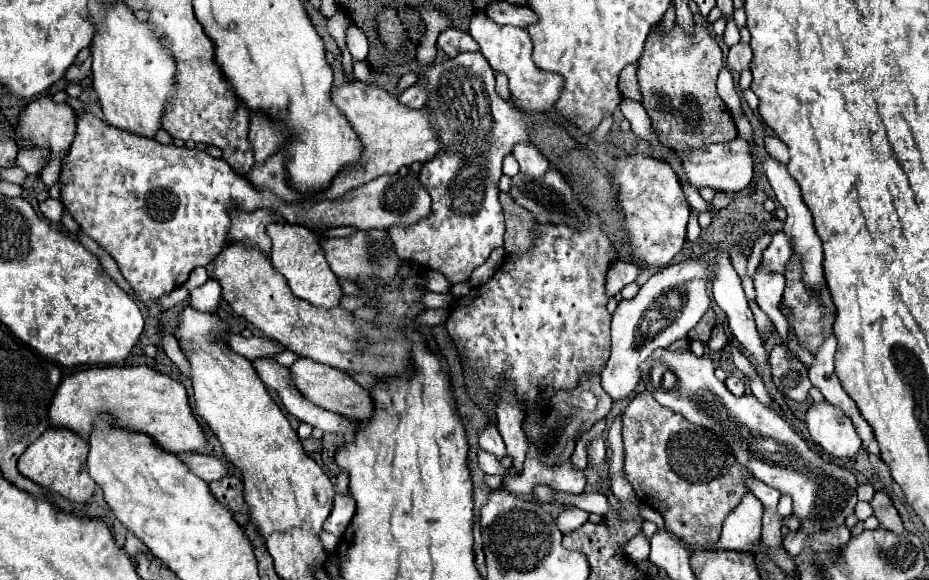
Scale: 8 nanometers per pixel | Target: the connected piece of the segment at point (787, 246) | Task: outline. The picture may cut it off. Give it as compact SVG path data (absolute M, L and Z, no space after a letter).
M777 232L773 236L773 242L767 246L767 250L761 256L761 266L765 266L771 272L783 272L791 254L793 254L791 236L787 236L785 232Z

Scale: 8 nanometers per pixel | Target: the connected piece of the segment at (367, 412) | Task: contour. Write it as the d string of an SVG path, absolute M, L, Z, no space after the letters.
M311 358L295 360L289 366L289 370L291 370L291 378L293 378L297 390L303 394L305 400L311 400L315 406L341 414L341 416L347 416L347 418L353 418L357 422L365 422L371 416L373 402L371 402L367 390L361 388L357 382L353 382L345 372L325 366L321 362L313 362Z

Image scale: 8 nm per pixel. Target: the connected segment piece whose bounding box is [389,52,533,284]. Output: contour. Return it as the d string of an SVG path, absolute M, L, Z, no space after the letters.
M459 54L455 58L449 58L441 64L423 68L419 78L427 80L429 88L429 100L427 106L431 106L435 114L435 126L439 128L441 138L441 152L431 160L423 164L421 170L421 182L429 188L429 194L433 198L433 212L421 220L421 224L413 224L413 228L389 228L391 240L395 244L395 252L401 260L411 260L425 264L441 274L445 274L451 284L469 280L471 272L479 268L491 254L493 248L503 246L503 212L497 200L499 188L497 180L501 178L501 162L503 156L507 156L517 140L527 142L527 126L533 122L523 112L515 110L509 102L505 102L495 92L495 72L489 66L489 62L479 54Z

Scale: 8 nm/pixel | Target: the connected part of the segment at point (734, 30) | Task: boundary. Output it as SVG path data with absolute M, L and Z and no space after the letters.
M733 16L727 20L727 28L725 28L723 38L725 38L727 46L733 46L733 44L737 44L740 41L740 31L737 24L735 24L735 20L733 20Z

